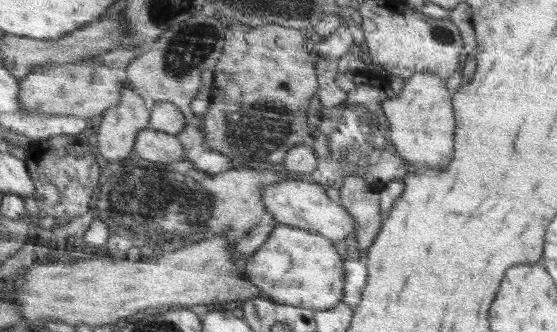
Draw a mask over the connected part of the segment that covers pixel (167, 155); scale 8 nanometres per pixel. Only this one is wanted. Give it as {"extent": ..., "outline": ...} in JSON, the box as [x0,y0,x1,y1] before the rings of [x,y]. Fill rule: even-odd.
{"extent":[134,131,183,162],"outline":[[[142,131],[135,140],[134,156],[151,162],[178,162],[183,160],[183,146],[173,134],[162,131]]]}

